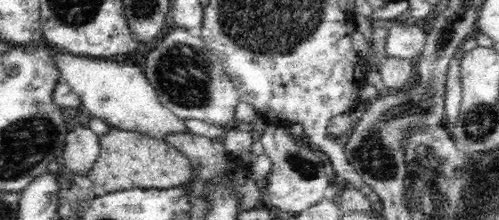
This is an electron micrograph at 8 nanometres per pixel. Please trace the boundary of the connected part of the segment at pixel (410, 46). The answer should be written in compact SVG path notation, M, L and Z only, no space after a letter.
M371 20L371 28L375 27L389 29L385 44L386 56L415 60L422 53L426 35L419 25L399 24L394 20Z

